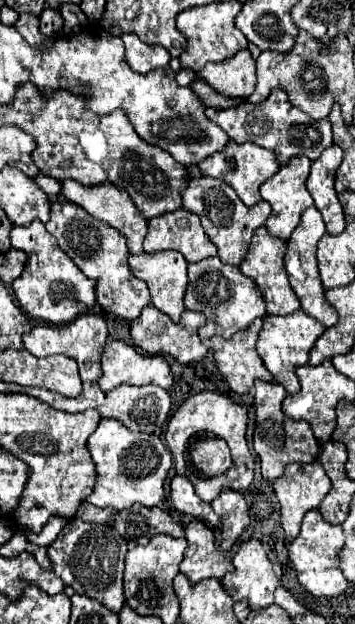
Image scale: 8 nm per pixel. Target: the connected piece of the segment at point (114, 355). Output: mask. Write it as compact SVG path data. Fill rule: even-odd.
M122 340L106 342L102 352L102 378L98 380L102 390L112 390L120 384L156 384L168 390L172 382L174 380L166 358L144 356Z

